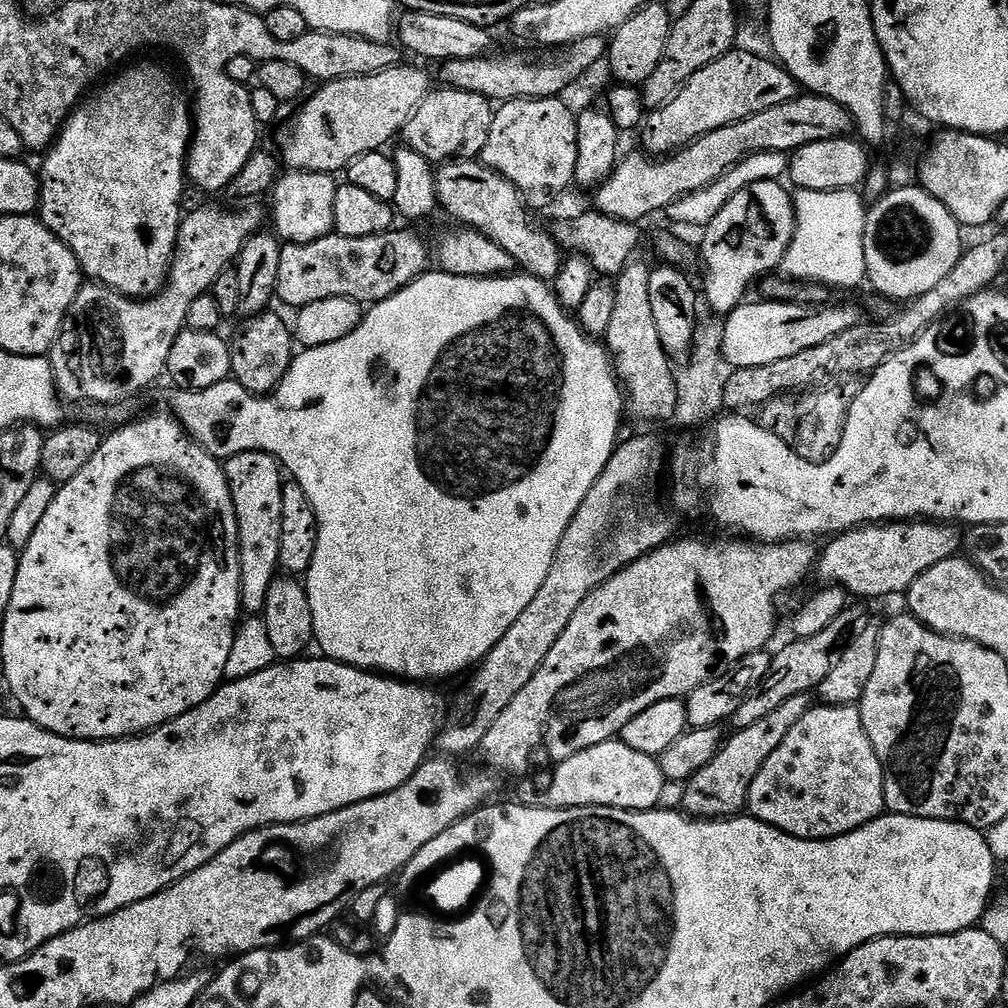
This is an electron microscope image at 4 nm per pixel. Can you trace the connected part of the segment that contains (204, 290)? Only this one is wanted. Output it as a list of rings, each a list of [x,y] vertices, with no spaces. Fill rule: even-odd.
[[[211,202],[205,203],[203,206],[196,206],[191,209],[192,213],[185,215],[180,221],[180,233],[176,239],[176,253],[172,255],[172,268],[168,272],[168,282],[164,285],[163,290],[157,296],[151,298],[133,298],[124,296],[120,292],[116,292],[113,288],[106,288],[103,284],[95,282],[85,283],[78,290],[78,298],[74,298],[74,302],[70,306],[70,310],[66,314],[66,318],[62,322],[62,330],[58,334],[58,338],[52,344],[50,359],[52,361],[52,373],[56,379],[56,390],[60,393],[65,401],[68,400],[89,400],[92,404],[118,404],[122,400],[128,400],[131,396],[139,394],[143,388],[148,388],[155,382],[159,376],[165,375],[168,367],[168,359],[170,358],[170,350],[174,346],[174,338],[178,338],[178,334],[183,332],[186,327],[186,310],[190,310],[190,305],[194,303],[194,298],[199,296],[207,296],[212,291],[214,282],[218,278],[218,274],[222,274],[225,268],[229,267],[240,255],[242,246],[257,232],[261,231],[266,224],[266,212],[260,208],[252,208],[256,206],[244,206],[241,212],[231,212],[228,208],[215,208]]]

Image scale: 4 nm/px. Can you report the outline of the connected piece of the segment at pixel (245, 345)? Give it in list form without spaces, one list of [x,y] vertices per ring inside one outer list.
[[[265,310],[258,316],[247,317],[243,321],[244,329],[230,340],[231,379],[238,381],[246,390],[250,390],[253,396],[267,396],[269,392],[275,392],[286,370],[290,370],[292,365],[293,329],[289,321],[287,324],[278,313],[272,311]]]

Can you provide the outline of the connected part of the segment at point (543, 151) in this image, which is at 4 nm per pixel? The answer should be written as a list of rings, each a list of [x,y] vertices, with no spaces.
[[[560,98],[543,100],[506,100],[495,109],[490,138],[480,151],[479,159],[490,170],[510,181],[533,209],[552,204],[564,191],[573,187],[578,166],[578,130],[575,111],[571,112]]]

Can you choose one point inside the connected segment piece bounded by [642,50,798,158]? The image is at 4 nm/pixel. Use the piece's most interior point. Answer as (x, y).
(739, 85)

